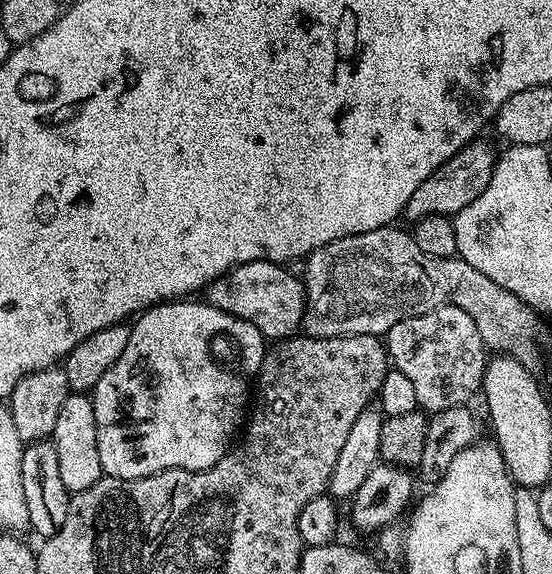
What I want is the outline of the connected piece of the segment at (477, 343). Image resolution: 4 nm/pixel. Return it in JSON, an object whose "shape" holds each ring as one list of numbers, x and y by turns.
{"shape":[[438,307,429,313,421,313,405,321,397,321,397,325,393,325,393,329,389,329,386,333,385,346,394,370,405,373,405,377,413,381,413,390,417,392,419,407,424,412,434,413,462,407,470,404,472,402,470,399,474,395,480,394,489,352,481,341,481,333,477,333,477,325,473,325,473,317,469,317,465,309]]}

